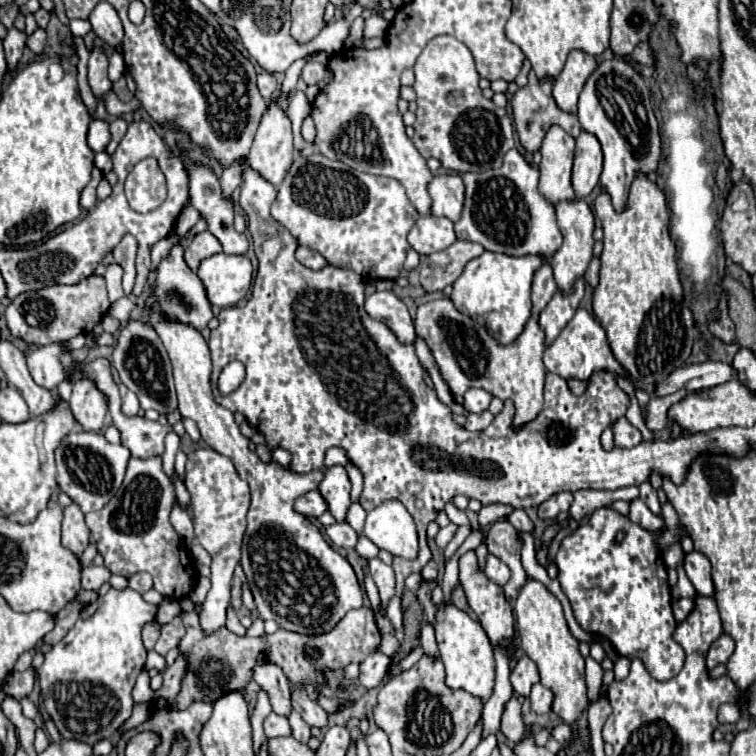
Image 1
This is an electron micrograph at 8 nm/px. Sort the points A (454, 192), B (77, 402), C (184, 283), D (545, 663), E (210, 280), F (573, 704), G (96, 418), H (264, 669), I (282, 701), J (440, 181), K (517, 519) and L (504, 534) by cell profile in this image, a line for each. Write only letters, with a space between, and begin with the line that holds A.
A J
B G
C
D F
E
H I
K
L

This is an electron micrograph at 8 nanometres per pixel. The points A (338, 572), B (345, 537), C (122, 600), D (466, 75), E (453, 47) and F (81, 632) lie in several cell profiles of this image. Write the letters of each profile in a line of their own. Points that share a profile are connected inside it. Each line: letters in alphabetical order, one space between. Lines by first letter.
A
B
C F
D E

